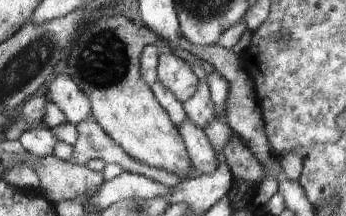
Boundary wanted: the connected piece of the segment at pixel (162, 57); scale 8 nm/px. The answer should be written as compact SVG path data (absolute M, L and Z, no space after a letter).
M161 50L161 54L158 55L156 77L182 103L187 102L199 86L198 78L187 62L183 62L179 56L168 50Z

